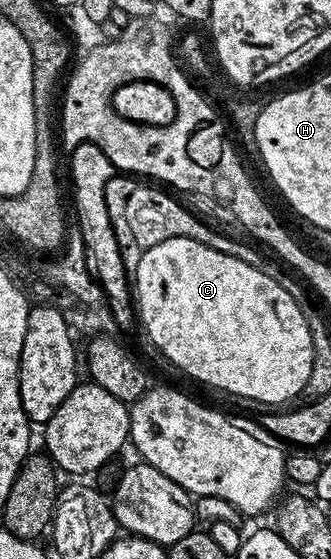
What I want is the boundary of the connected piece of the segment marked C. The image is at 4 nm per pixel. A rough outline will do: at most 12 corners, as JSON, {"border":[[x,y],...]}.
{"border":[[195,239],[142,252],[135,309],[189,377],[300,398],[313,340],[271,275]]}

